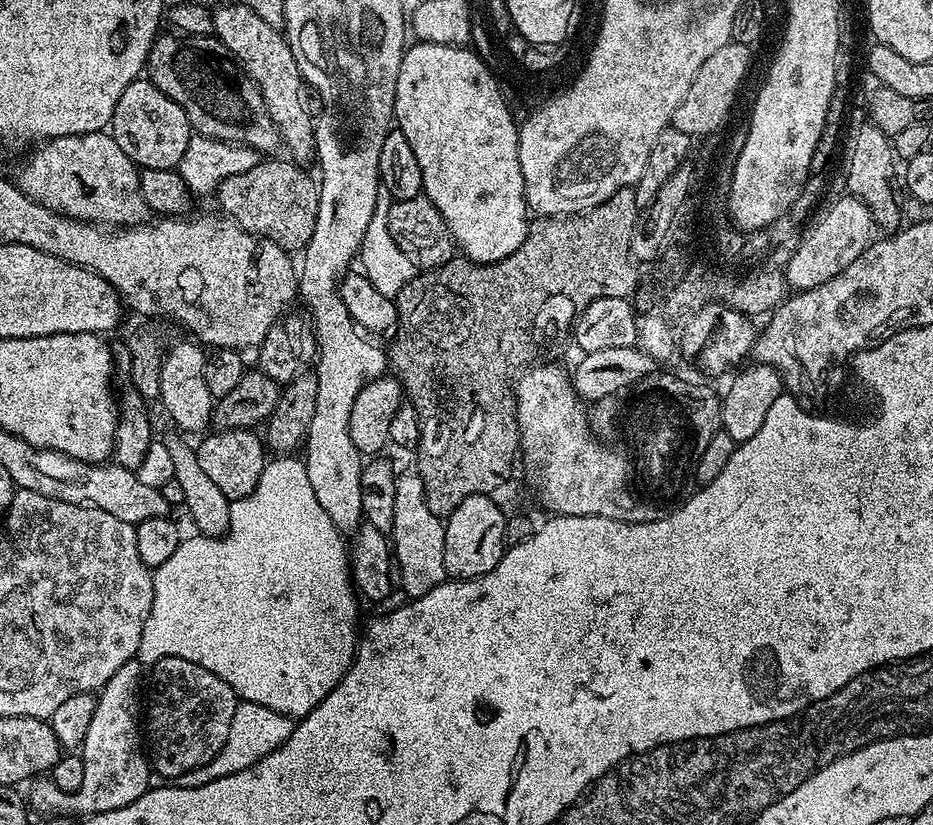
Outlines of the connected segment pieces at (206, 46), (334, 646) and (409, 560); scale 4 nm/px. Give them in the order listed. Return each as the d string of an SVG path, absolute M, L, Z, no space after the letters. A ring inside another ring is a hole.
M157 35L148 52L147 79L182 110L186 110L193 133L211 140L245 144L261 154L272 154L281 147L280 130L262 98L260 88L233 60L226 46L215 35Z
M280 454L265 463L262 474L258 478L258 486L246 498L230 503L230 526L223 536L206 536L192 534L192 537L181 539L178 550L166 558L154 569L154 602L150 606L150 614L142 626L142 642L138 642L136 655L144 666L157 664L162 658L186 658L186 662L198 662L198 666L206 666L210 674L218 674L225 680L243 702L254 702L258 706L270 706L270 710L278 710L278 714L286 714L293 718L303 718L310 714L338 686L340 679L348 673L348 667L356 656L358 628L356 632L356 600L357 593L350 575L350 552L346 547L345 537L330 522L330 514L322 510L318 503L318 494L314 494L314 486L310 486L310 474L306 474L303 459L292 454Z
M415 471L397 475L394 490L394 522L390 533L394 564L398 569L398 584L404 587L405 597L430 594L434 586L443 584L448 571L444 561L446 538L444 520L426 506L426 490L422 478Z

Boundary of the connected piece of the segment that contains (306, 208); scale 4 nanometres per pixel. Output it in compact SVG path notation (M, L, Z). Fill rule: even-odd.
M264 158L254 170L246 174L234 174L218 186L223 215L236 221L240 227L274 242L289 254L299 253L314 234L314 222L318 222L320 190L315 179L303 172L299 163L291 159Z

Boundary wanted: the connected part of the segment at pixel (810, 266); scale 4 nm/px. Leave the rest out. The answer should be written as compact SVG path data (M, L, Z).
M855 196L851 200L844 200L837 204L836 208L829 212L827 219L822 222L813 223L807 229L809 237L799 255L796 255L795 263L792 263L791 273L788 276L788 287L792 290L803 290L806 288L817 288L830 278L842 274L858 254L862 254L873 239L874 223L871 210Z

